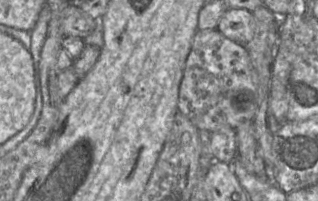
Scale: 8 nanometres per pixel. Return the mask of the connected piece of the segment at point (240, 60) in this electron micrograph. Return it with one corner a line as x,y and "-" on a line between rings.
198,30
193,38
179,87
178,112
186,116
200,131
213,133
227,126
236,129
241,123
254,120
257,110
257,72
247,48
226,38
218,30

